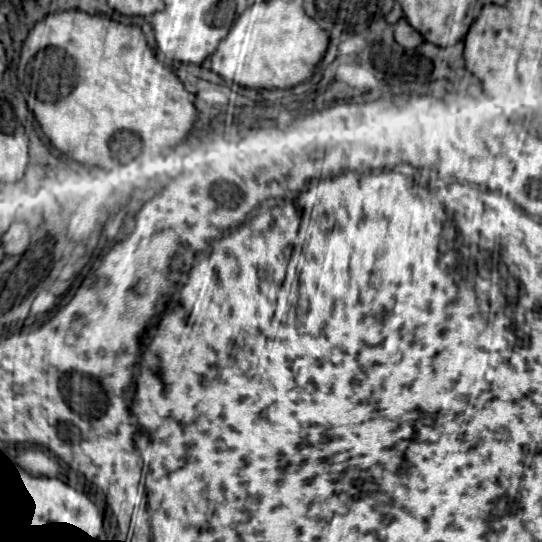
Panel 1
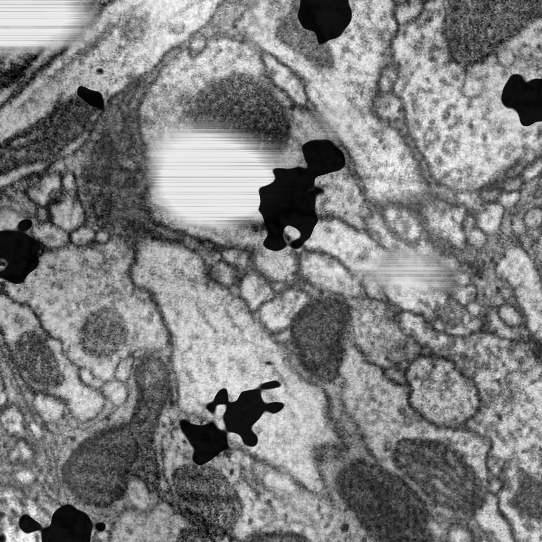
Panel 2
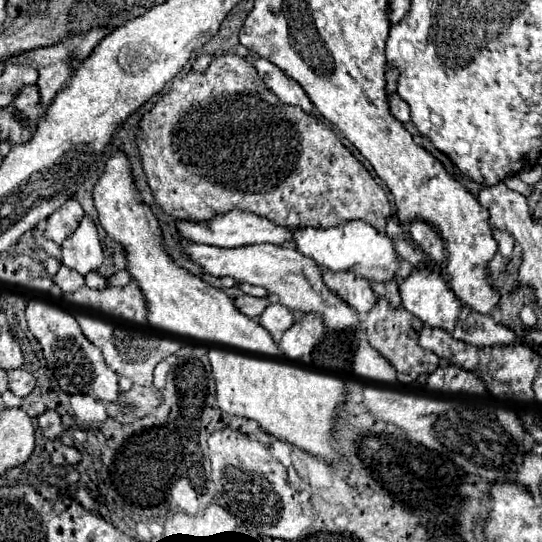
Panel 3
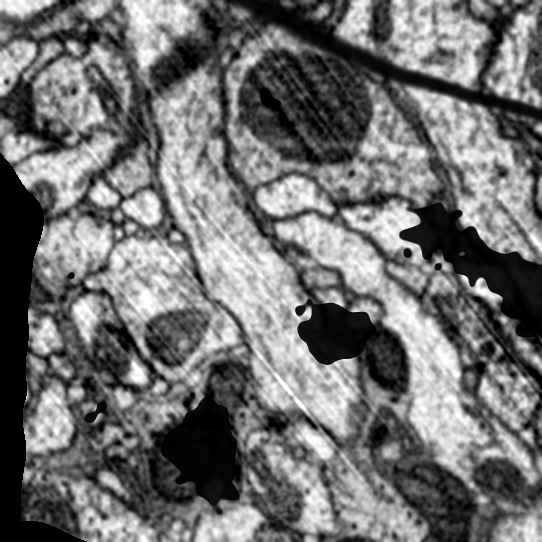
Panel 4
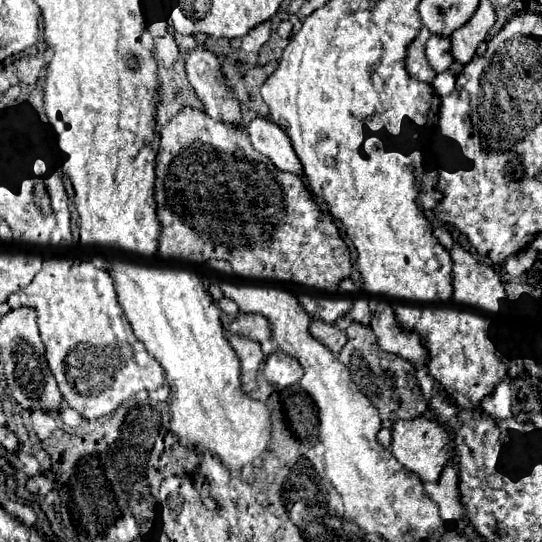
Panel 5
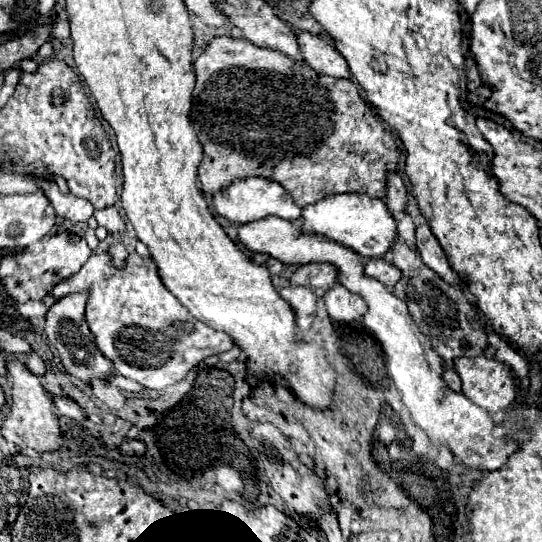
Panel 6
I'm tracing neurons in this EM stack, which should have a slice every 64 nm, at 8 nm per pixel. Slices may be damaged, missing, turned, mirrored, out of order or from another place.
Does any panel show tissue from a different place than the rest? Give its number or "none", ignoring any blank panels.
1

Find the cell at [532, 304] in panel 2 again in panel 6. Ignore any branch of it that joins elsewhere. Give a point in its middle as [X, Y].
[524, 178]

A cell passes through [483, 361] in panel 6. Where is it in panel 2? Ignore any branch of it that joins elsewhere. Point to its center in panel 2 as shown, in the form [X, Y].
[446, 398]

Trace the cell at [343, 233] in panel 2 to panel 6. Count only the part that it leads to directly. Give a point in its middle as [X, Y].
[360, 221]

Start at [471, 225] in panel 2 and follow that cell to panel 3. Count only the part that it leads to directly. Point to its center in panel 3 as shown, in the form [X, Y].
[505, 241]

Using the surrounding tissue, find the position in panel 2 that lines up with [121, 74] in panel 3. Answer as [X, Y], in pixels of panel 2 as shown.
[121, 42]

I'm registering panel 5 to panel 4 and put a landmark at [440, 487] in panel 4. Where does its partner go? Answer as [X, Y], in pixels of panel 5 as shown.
[354, 541]

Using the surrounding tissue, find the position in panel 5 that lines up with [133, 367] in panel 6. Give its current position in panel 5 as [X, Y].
[71, 388]

